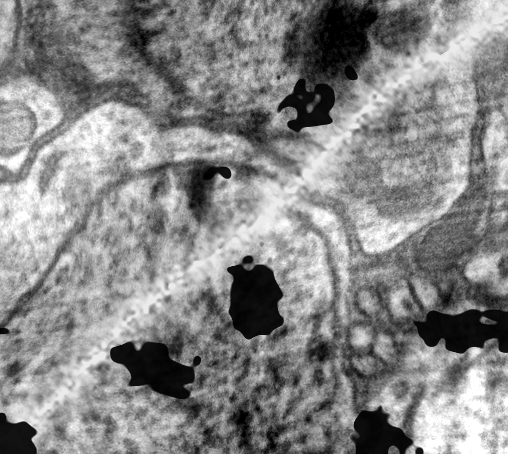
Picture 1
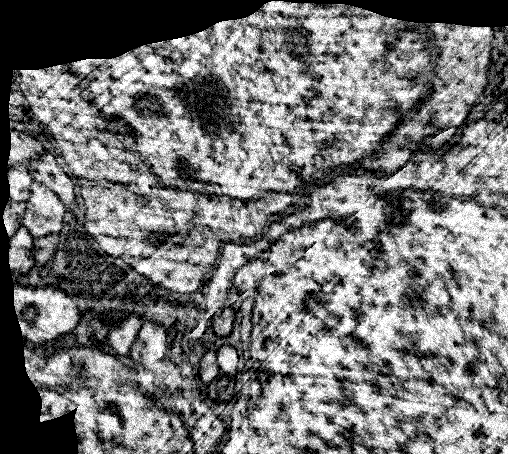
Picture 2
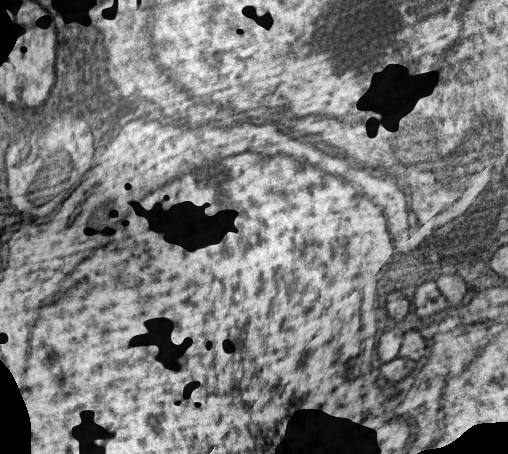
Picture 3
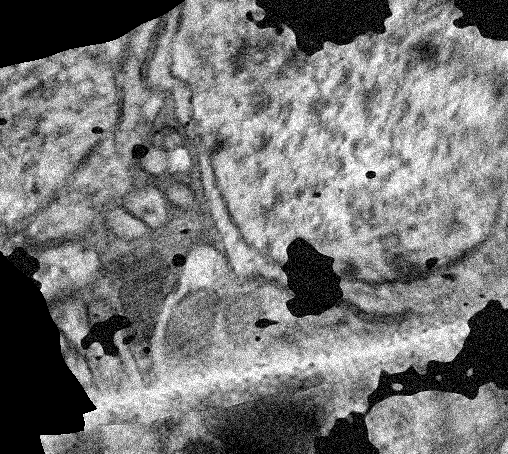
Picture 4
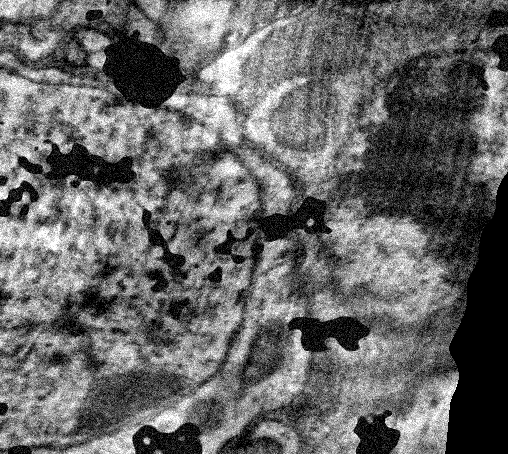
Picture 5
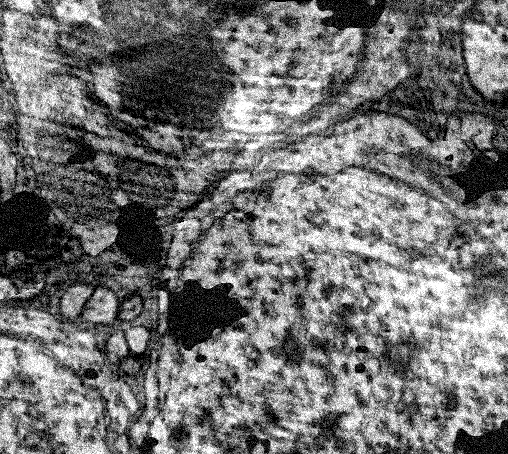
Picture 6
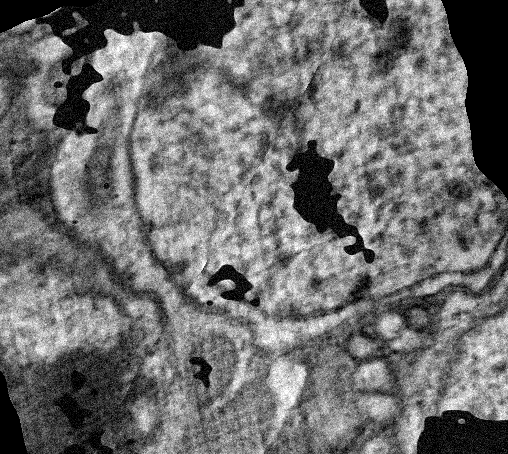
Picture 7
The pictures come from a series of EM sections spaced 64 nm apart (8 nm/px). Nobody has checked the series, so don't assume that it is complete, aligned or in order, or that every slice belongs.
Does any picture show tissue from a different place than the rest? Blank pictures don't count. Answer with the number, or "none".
none

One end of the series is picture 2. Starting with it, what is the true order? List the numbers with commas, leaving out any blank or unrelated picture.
2, 1, 3, 4, 6, 7, 5

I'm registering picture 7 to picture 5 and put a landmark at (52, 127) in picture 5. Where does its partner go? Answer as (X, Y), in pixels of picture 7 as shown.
(404, 237)

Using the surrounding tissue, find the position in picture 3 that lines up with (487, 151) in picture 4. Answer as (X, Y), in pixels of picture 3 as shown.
(113, 269)

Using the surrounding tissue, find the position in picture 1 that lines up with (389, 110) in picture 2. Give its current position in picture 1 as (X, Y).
(170, 62)

